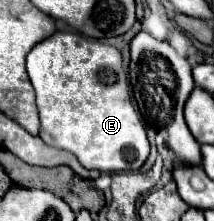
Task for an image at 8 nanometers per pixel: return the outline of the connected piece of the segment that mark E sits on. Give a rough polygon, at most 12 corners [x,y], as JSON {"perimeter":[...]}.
{"perimeter":[[54,32],[26,60],[40,138],[88,170],[150,152],[118,48]]}

